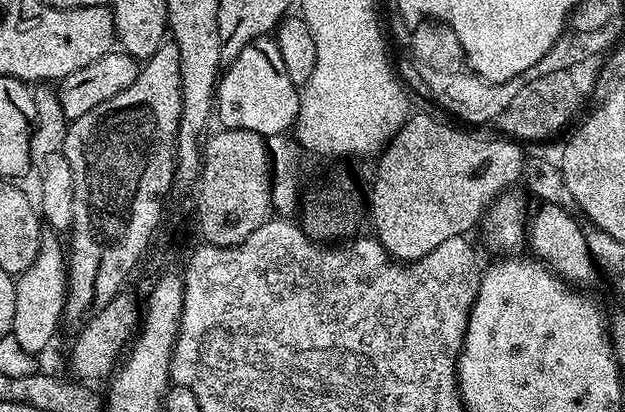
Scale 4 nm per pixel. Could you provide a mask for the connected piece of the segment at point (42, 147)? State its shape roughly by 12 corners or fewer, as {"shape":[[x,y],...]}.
{"shape":[[32,89],[29,163],[39,215],[57,234],[75,218],[67,121],[56,91]]}

